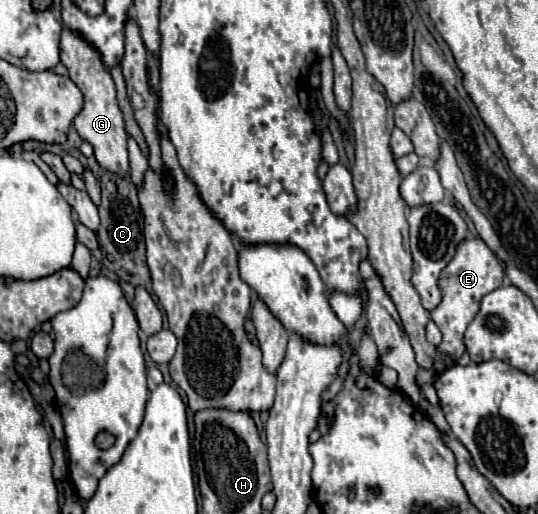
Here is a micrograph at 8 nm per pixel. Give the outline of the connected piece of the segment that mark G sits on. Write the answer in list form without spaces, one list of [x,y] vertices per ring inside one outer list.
[[[63,28],[61,34],[61,62],[69,70],[69,78],[79,86],[79,90],[85,96],[85,106],[75,118],[75,128],[83,140],[87,140],[93,146],[95,158],[103,170],[109,170],[117,176],[129,174],[129,160],[127,160],[127,132],[123,114],[119,110],[117,98],[115,98],[115,84],[109,74],[109,70],[103,66],[99,52],[87,44],[79,34]]]

